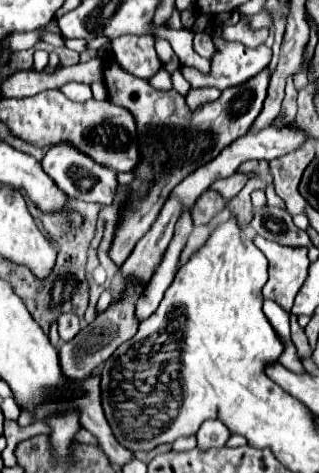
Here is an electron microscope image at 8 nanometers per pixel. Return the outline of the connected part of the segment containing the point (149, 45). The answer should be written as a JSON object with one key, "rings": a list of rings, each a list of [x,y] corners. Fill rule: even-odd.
{"rings":[[[121,35],[119,39],[113,39],[111,45],[113,45],[113,55],[115,55],[117,63],[135,77],[151,79],[163,67],[161,59],[155,51],[155,37],[153,35]]]}

